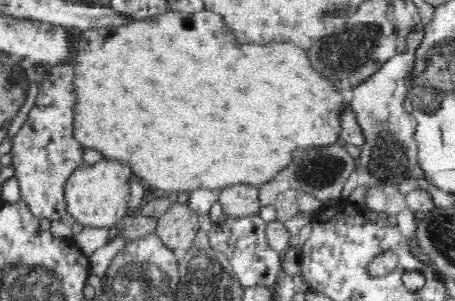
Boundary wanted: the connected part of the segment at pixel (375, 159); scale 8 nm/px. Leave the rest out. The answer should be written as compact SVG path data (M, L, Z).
M420 25L416 32L408 35L409 45L404 54L386 61L379 71L368 77L364 83L351 90L351 109L360 123L366 143L360 147L360 157L356 169L344 183L343 191L337 202L348 202L348 197L360 185L369 186L376 183L393 183L405 174L410 173L417 163L417 143L414 139L417 122L409 111L405 86L406 77L411 74L414 53L423 36Z

